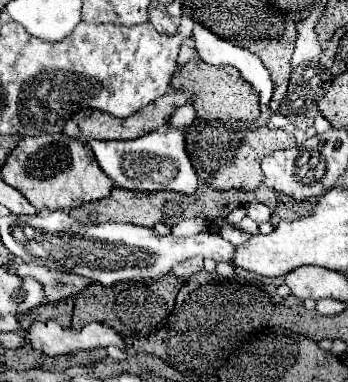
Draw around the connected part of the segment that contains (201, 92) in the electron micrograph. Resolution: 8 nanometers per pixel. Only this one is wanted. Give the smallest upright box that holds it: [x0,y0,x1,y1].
[172,60,260,130]

